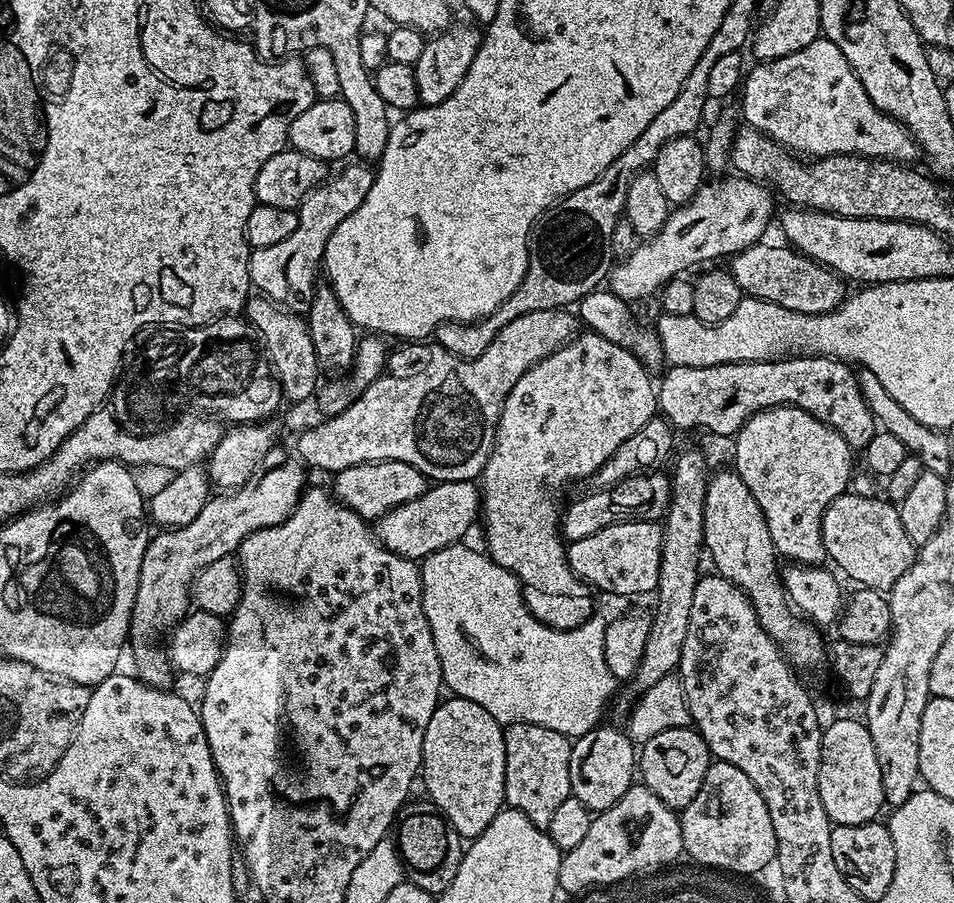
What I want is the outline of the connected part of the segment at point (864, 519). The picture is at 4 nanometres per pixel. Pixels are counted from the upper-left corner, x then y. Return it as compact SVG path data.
M845 494L834 498L824 515L824 529L822 538L824 539L824 550L829 561L833 560L837 564L835 567L841 573L845 572L861 588L874 588L877 590L890 590L906 570L916 560L918 551L917 545L912 543L912 539L906 534L906 526L902 526L900 509L895 503L887 499L875 500L872 496L852 496Z

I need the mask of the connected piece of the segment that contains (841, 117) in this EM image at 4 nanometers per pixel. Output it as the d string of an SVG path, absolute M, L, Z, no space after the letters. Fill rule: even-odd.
M821 38L810 42L810 46L802 46L802 50L794 54L786 54L786 58L765 60L753 65L753 68L751 65L747 69L739 93L740 108L744 111L743 123L766 134L775 144L804 158L851 154L893 162L912 162L912 159L917 159L918 149L911 134L904 129L903 124L892 116L884 115L874 106L858 74L854 74L850 62L846 62L846 54L842 54L834 42Z

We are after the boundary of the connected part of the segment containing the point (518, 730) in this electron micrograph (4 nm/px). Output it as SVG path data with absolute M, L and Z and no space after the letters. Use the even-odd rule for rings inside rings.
M514 723L505 727L506 770L504 771L505 803L512 808L518 808L539 828L547 829L554 814L563 799L571 795L569 758L571 739L556 730L549 730L534 723Z

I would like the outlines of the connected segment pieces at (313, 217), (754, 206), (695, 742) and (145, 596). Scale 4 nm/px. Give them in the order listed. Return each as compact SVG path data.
M345 163L345 168L337 176L329 175L323 184L304 195L298 209L300 221L290 238L274 246L249 251L250 278L253 289L259 295L267 296L269 300L290 312L307 313L318 287L317 281L315 282L316 272L318 276L322 268L326 242L330 242L330 234L334 234L338 225L346 222L346 218L350 218L350 214L354 214L354 210L362 206L366 194L370 194L370 186L374 179L373 169L367 163L355 163Z
M731 175L713 179L716 180L713 184L704 182L688 201L673 207L662 230L637 243L630 255L623 257L617 268L615 265L611 269L606 280L610 291L618 298L635 302L652 291L655 293L669 280L683 277L687 268L696 268L719 256L731 258L751 244L761 243L772 220L773 193L757 180Z
M695 727L662 730L662 734L654 734L646 743L638 748L638 776L666 806L682 810L694 802L694 794L702 786L702 778L706 778L706 770L710 763L710 753L706 742Z
M250 479L241 488L216 494L220 496L213 495L206 506L202 506L194 522L181 528L157 531L157 536L155 533L149 539L142 558L142 570L138 574L138 594L134 598L130 629L130 652L132 648L137 680L155 688L171 685L174 669L162 647L160 632L167 633L188 615L193 603L192 582L196 575L201 568L210 566L210 562L232 556L250 534L286 522L306 488L300 480L260 479Z

